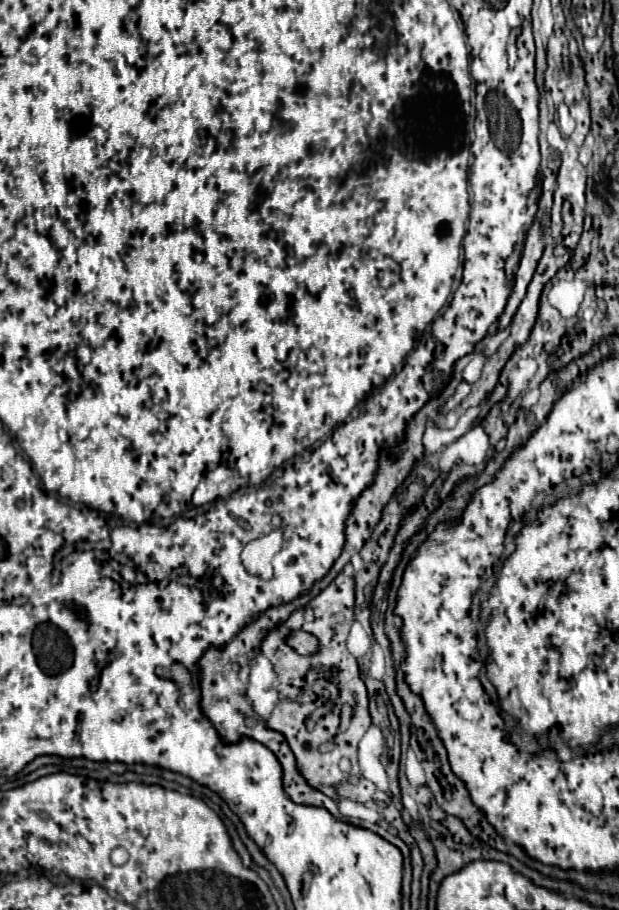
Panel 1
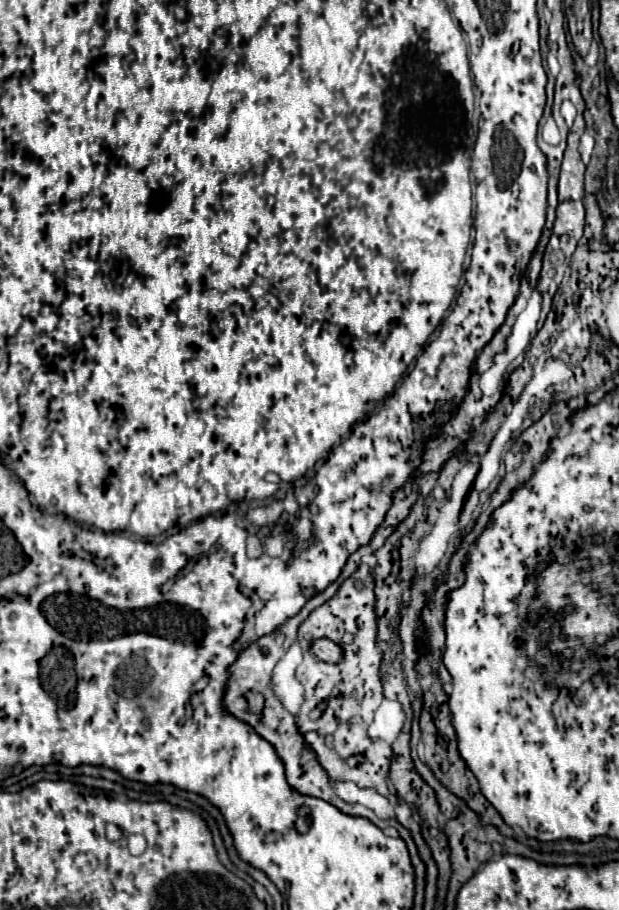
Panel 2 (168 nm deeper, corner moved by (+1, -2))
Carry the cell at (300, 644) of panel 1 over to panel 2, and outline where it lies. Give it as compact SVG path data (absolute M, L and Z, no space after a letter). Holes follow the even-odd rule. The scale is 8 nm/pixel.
M315 640L313 642L313 652L317 652L317 656L323 660L323 662L339 662L341 656L343 656L343 650L339 644L335 644L333 640Z

